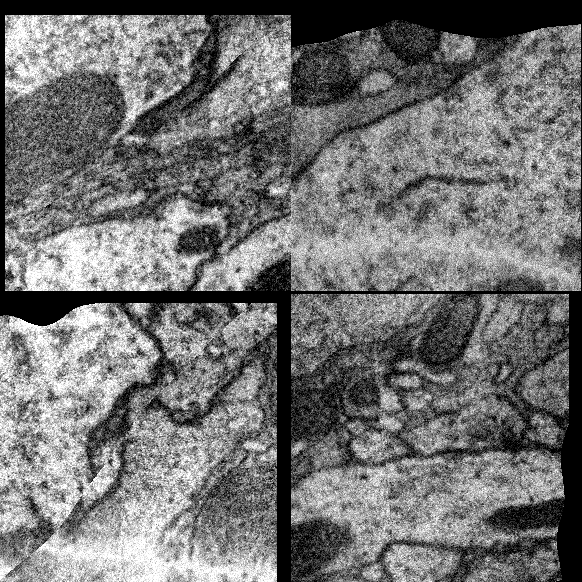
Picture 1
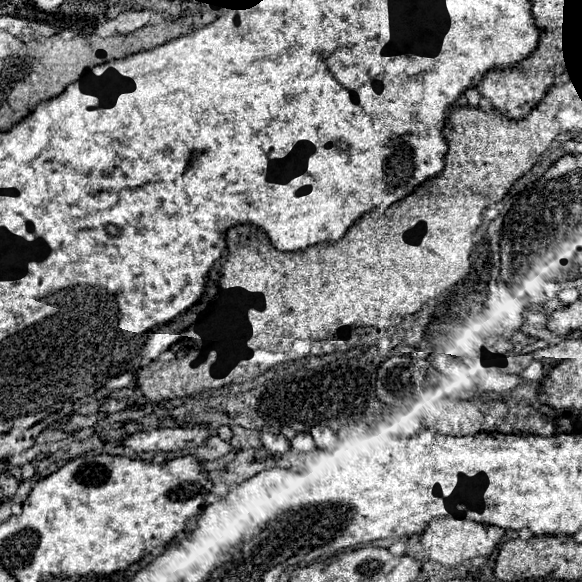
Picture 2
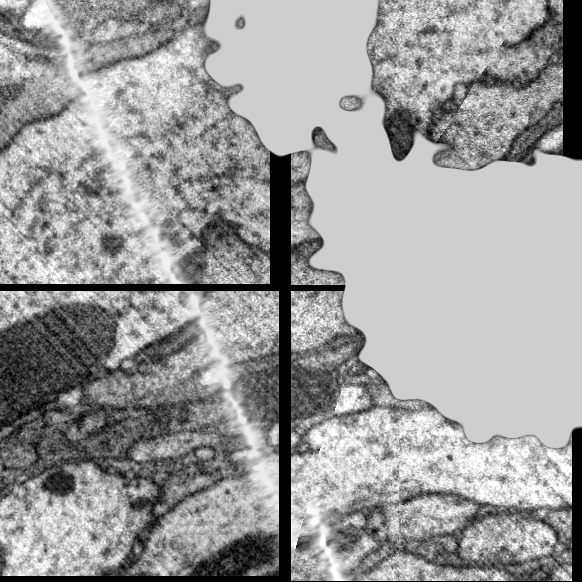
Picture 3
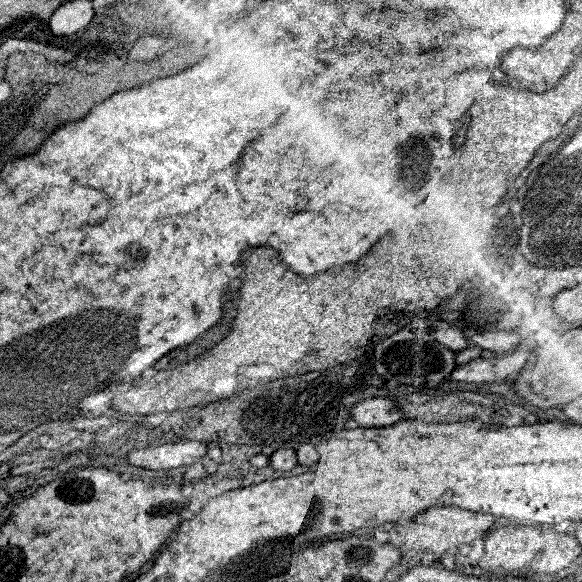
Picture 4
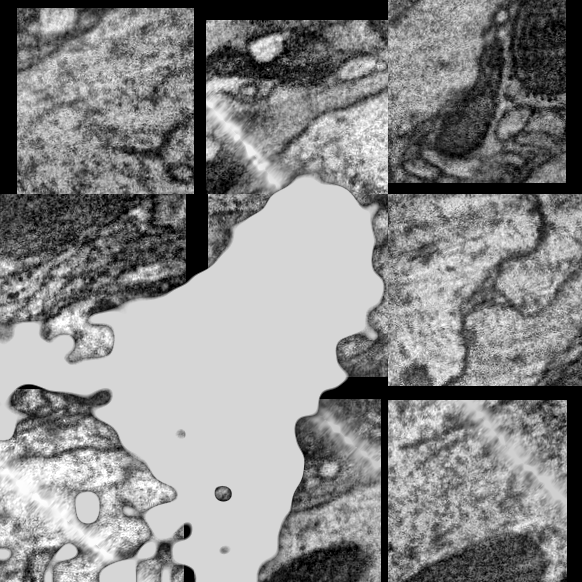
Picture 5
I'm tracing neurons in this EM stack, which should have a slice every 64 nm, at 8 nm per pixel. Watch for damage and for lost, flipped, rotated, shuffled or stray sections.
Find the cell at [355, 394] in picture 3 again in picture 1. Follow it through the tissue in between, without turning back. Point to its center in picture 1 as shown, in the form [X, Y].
[373, 446]

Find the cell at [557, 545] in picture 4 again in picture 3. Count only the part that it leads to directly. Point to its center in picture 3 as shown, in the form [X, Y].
[492, 538]

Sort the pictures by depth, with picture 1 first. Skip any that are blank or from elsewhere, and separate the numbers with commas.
1, 5, 2, 4, 3

